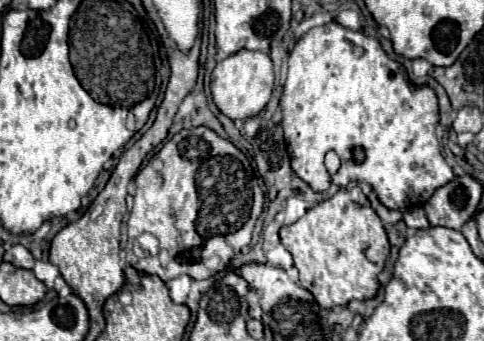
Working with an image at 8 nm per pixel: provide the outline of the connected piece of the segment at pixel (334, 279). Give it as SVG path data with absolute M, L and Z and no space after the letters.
M360 187L354 189L340 189L334 197L318 203L316 207L308 209L304 217L300 217L296 223L286 225L280 229L280 239L284 247L294 257L294 265L300 271L300 285L310 289L314 293L314 299L320 307L332 309L336 305L346 305L352 299L372 299L380 287L378 275L390 255L390 245L386 231L380 223L380 217L370 207L370 201L360 191Z

